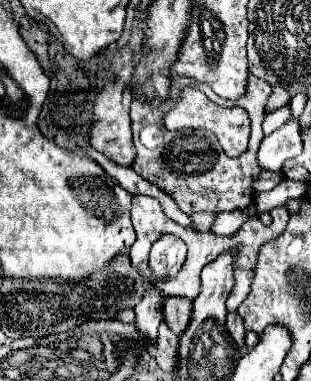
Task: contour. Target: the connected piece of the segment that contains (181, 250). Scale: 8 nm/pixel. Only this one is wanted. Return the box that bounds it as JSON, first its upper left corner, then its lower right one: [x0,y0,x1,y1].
[149,236,187,278]

